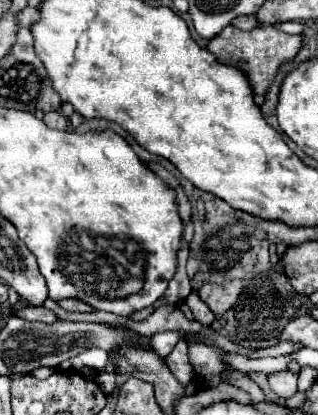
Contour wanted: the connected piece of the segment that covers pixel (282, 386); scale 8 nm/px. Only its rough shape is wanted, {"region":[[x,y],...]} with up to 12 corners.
{"region":[[288,370],[268,378],[270,390],[280,398],[298,392],[298,376]]}

